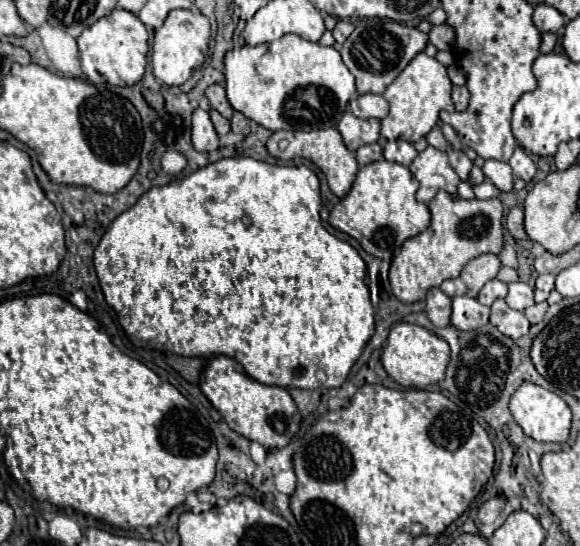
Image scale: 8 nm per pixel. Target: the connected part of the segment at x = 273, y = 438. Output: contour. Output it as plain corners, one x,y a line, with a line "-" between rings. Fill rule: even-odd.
214,356
208,360
200,388
234,432
242,434
248,440
260,442
268,450
284,448
298,432
302,418
286,388
268,386
254,380
242,370
242,366
236,360
228,356

